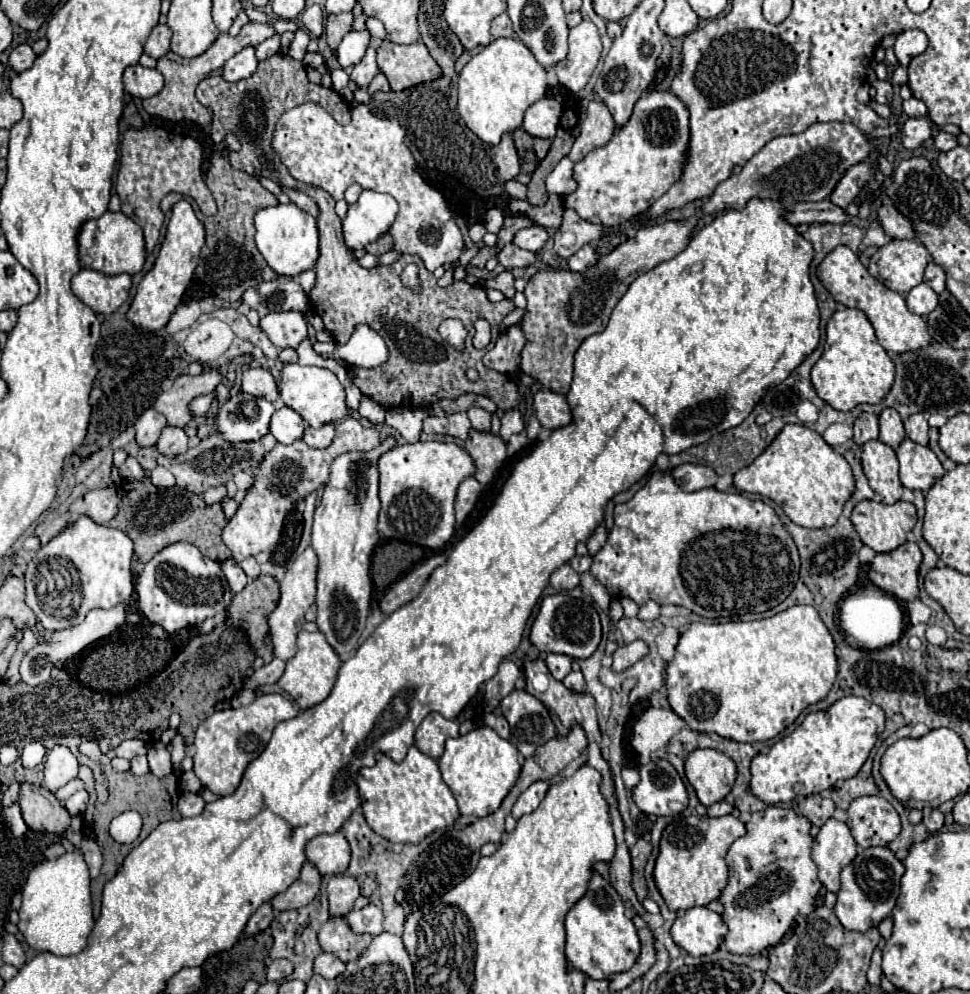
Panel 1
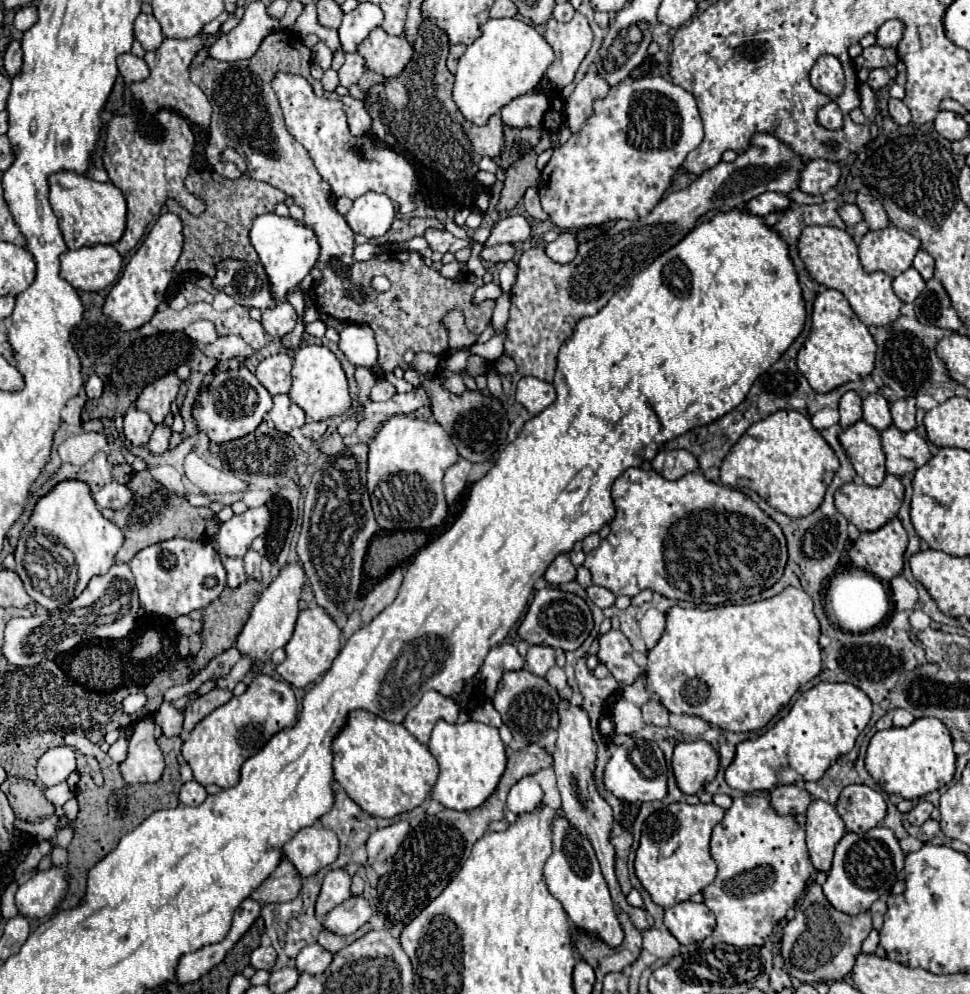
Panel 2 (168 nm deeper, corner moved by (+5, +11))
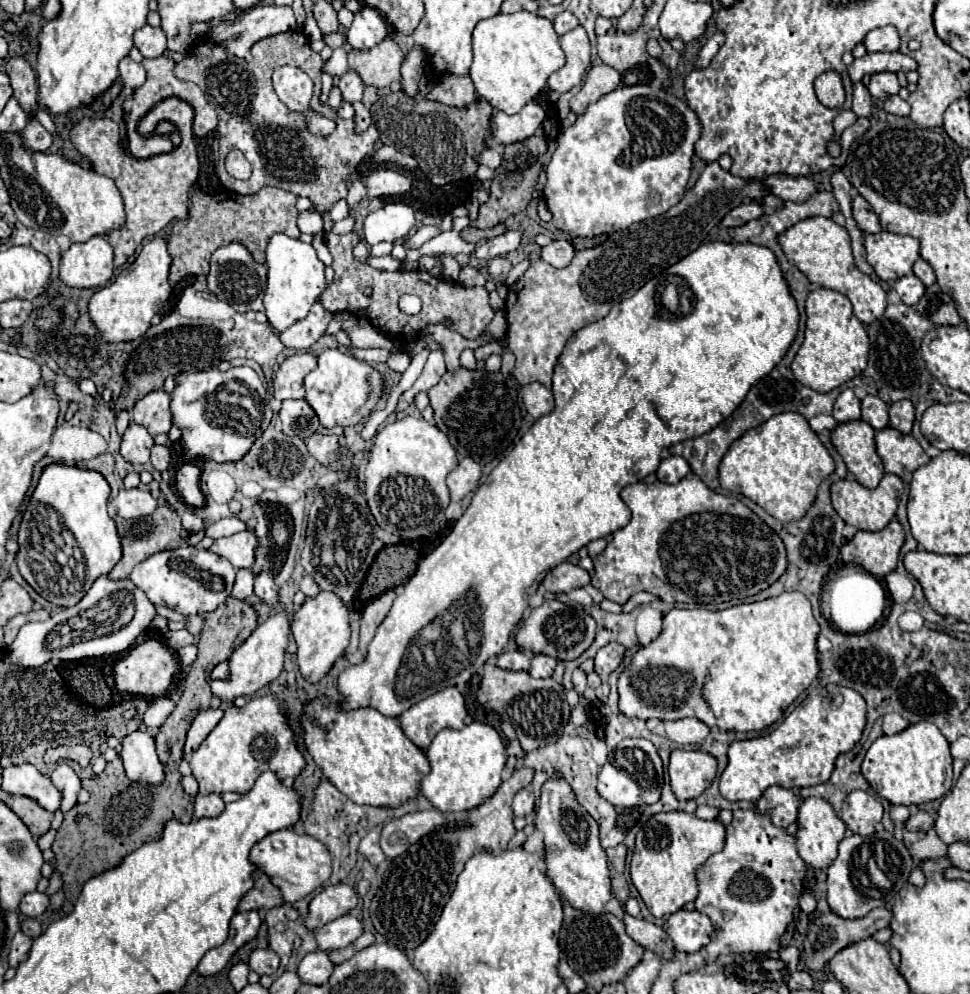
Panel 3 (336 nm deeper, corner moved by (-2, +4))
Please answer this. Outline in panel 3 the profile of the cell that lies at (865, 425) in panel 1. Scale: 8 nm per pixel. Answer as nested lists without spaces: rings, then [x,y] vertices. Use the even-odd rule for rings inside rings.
[[[844,389],[840,393],[840,397],[834,403],[832,417],[838,423],[850,423],[850,421],[860,419],[860,399],[854,395],[852,389]]]

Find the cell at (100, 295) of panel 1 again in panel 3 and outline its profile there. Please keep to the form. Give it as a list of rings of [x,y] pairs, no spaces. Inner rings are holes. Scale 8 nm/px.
[[[92,237],[86,243],[72,243],[70,249],[62,253],[60,279],[68,287],[98,289],[98,287],[104,287],[112,277],[114,277],[114,251],[104,237]]]

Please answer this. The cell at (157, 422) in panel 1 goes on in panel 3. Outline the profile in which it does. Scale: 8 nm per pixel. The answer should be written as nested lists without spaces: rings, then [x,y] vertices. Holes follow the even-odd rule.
[[[130,423],[122,435],[122,447],[120,447],[122,457],[130,463],[142,465],[150,459],[152,447],[154,447],[154,437],[148,435],[148,431],[138,423]]]

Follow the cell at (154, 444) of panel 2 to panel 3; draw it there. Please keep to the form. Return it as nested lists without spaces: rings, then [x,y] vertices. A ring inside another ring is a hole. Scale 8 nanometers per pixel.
[[[154,445],[150,461],[158,471],[166,471],[170,465],[170,455],[172,455],[172,451],[166,445]]]

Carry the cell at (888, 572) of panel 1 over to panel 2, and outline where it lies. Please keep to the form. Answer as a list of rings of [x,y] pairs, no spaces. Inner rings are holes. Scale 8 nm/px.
[[[893,518],[875,532],[861,532],[847,554],[857,568],[865,568],[883,582],[889,582],[903,570],[905,548],[907,532],[899,518]]]

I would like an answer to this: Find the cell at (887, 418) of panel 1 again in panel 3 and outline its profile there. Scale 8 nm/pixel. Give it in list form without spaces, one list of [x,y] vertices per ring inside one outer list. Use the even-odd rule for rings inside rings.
[[[866,395],[862,399],[862,419],[876,431],[882,431],[888,427],[888,405],[874,395]]]

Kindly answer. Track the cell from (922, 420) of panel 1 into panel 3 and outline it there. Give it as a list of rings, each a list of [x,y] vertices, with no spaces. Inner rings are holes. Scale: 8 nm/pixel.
[[[904,399],[904,401],[898,401],[898,403],[890,405],[890,425],[894,429],[908,435],[912,431],[912,423],[914,423],[914,405],[912,405],[912,401]]]

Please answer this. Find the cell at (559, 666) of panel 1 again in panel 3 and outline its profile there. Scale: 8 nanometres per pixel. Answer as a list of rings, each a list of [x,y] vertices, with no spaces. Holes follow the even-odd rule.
[[[534,655],[532,657],[532,667],[530,667],[530,675],[538,677],[538,679],[548,679],[552,677],[554,669],[556,669],[556,659],[548,657],[548,655]]]

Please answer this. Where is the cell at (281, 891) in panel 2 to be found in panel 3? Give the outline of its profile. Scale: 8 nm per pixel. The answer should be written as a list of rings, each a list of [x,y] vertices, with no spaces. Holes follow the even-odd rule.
[[[260,873],[256,875],[256,887],[244,895],[240,901],[238,909],[240,911],[250,911],[250,909],[272,909],[282,905],[284,899],[280,895],[280,889],[268,879],[268,875]]]

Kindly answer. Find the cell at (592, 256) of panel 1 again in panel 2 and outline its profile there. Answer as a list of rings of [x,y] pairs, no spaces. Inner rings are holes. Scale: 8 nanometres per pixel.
[[[561,232],[557,236],[557,240],[553,240],[553,242],[549,242],[545,246],[545,252],[553,262],[567,264],[577,254],[577,240],[575,240],[575,236],[571,232]]]

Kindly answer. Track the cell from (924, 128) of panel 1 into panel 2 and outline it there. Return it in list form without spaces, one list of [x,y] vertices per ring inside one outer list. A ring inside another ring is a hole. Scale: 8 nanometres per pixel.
[[[889,98],[889,104],[887,104],[887,108],[889,108],[889,114],[891,114],[891,118],[897,122],[897,124],[909,124],[909,120],[911,120],[911,114],[909,114],[909,108],[903,104],[903,100],[895,100],[895,98]]]

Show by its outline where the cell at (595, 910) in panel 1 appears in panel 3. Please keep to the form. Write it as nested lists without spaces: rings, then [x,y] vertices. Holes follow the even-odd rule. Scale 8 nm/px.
[[[556,773],[542,787],[540,807],[536,813],[536,829],[544,833],[548,877],[562,897],[578,911],[606,915],[604,905],[612,899],[606,853],[598,839],[598,823],[574,799],[570,785]]]

